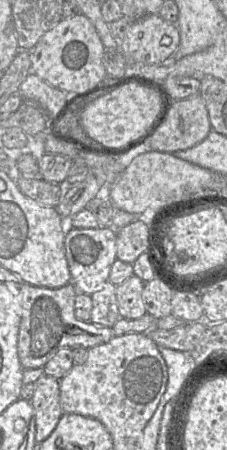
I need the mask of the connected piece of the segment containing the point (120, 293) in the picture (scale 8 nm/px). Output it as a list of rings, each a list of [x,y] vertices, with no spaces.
[[[132,275],[116,286],[116,299],[121,318],[139,319],[146,314],[143,302],[144,282]]]

